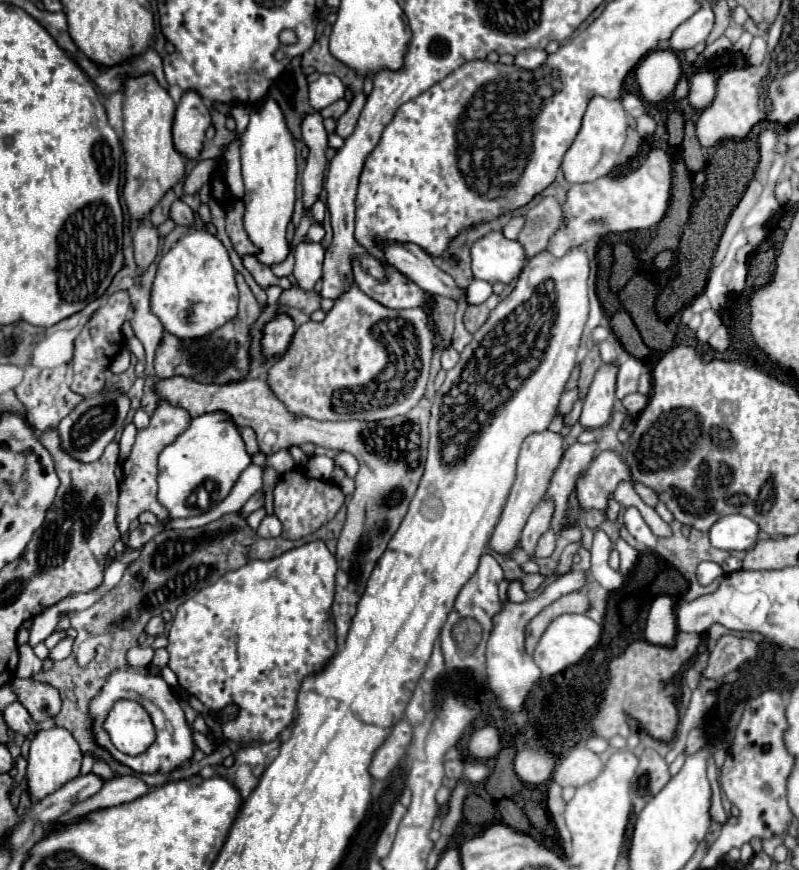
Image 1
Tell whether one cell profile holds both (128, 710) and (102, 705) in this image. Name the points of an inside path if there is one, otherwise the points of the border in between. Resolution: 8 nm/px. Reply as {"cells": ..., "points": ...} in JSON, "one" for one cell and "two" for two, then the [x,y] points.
{"cells":"two","points":[[153,724],[150,715],[148,715],[148,712],[140,703],[128,700],[118,701],[104,723]]}

